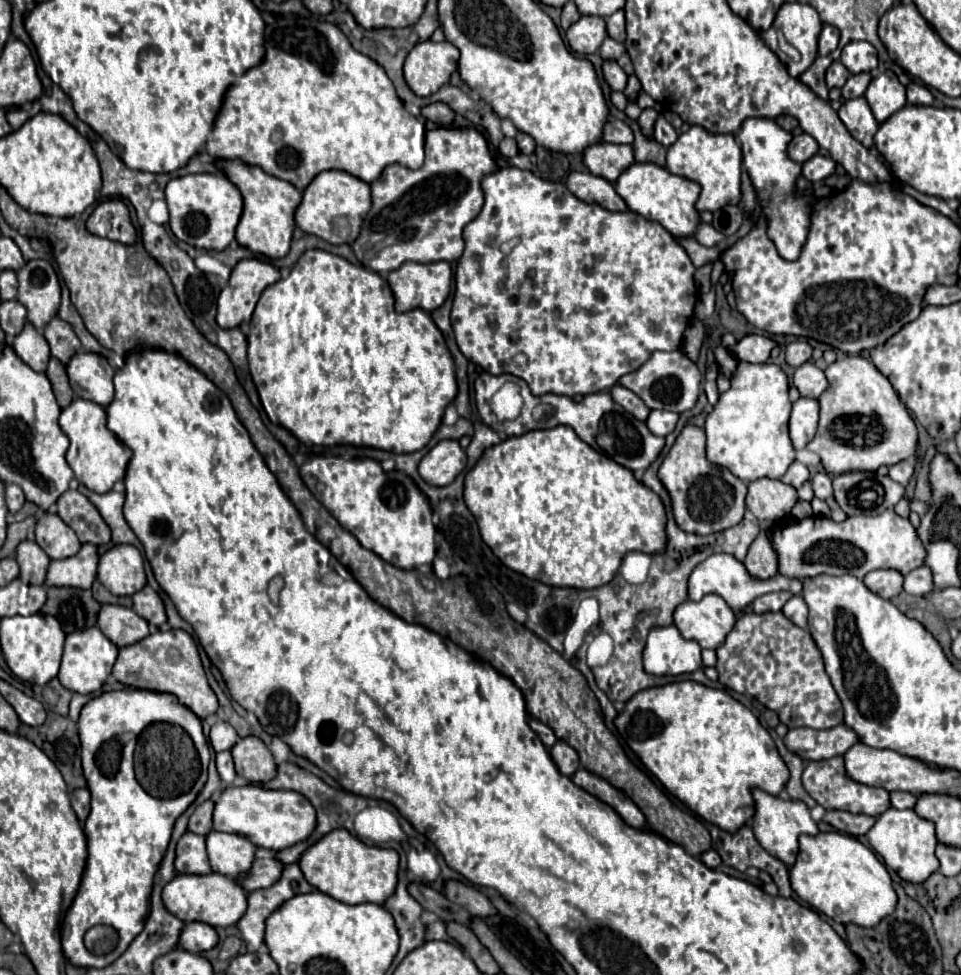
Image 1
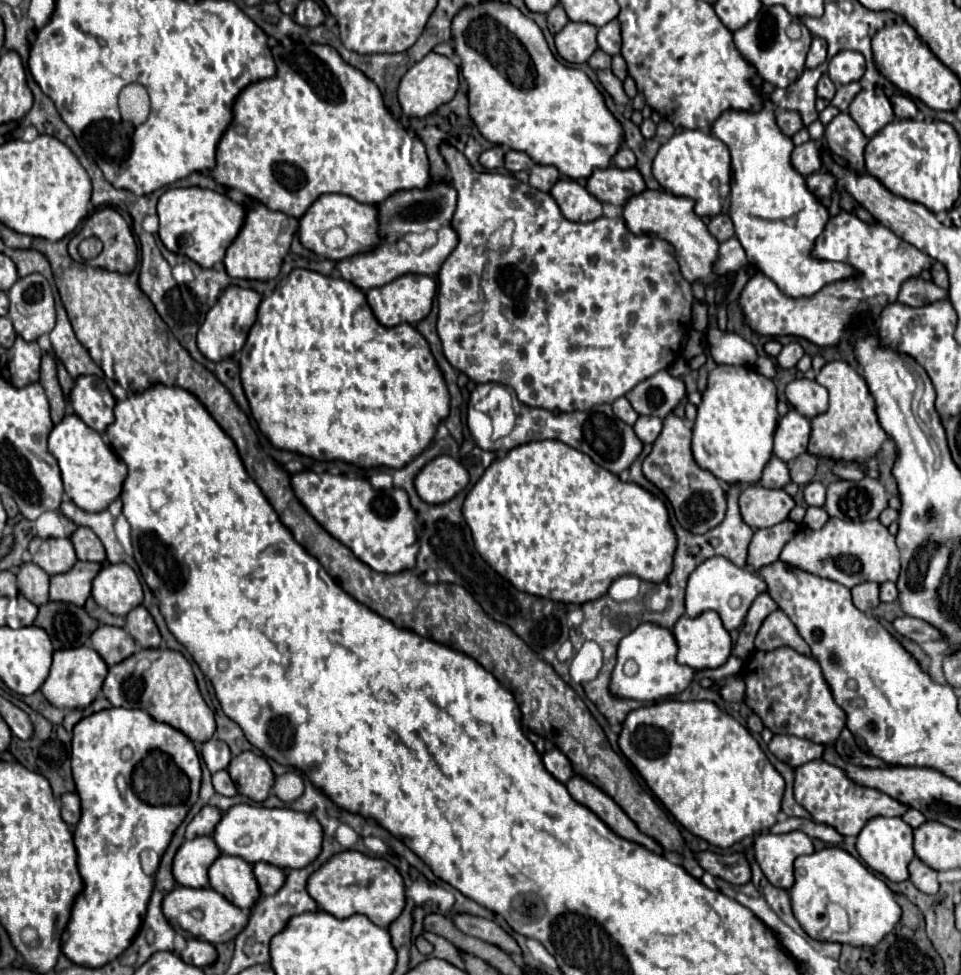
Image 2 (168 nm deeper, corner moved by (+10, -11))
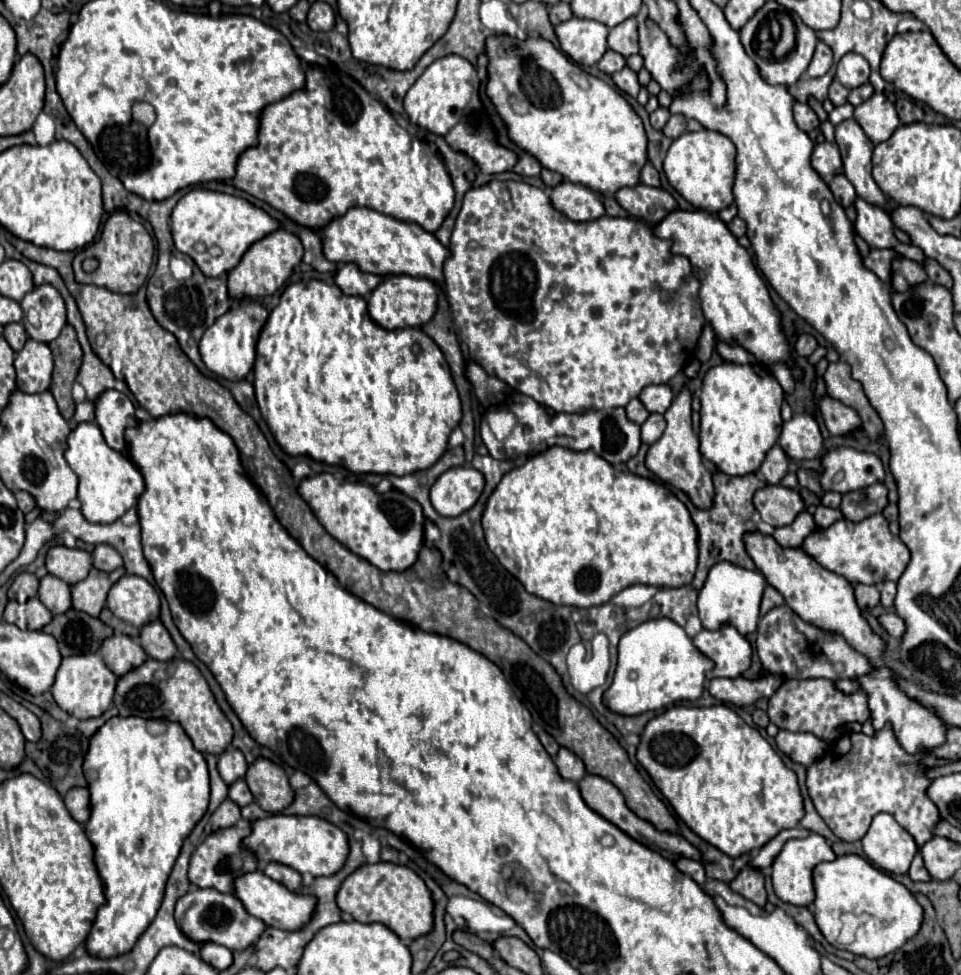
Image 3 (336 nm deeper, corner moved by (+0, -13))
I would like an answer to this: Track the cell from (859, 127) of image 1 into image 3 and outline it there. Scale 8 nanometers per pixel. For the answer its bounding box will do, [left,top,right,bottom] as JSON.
[836,118,890,212]

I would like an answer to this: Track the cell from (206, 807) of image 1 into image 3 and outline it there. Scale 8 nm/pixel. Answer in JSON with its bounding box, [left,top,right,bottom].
[206,800,240,832]

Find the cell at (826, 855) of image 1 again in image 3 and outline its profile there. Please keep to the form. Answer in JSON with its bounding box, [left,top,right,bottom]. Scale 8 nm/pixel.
[812,854,922,958]

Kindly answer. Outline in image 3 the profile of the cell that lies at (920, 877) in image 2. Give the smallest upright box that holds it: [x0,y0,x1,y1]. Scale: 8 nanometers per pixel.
[908,854,932,882]

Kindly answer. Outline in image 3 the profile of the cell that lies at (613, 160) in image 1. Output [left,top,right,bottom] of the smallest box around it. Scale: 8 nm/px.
[614,182,678,224]

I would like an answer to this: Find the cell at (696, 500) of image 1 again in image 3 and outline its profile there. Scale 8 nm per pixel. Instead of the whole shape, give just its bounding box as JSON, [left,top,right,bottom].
[646,390,714,510]

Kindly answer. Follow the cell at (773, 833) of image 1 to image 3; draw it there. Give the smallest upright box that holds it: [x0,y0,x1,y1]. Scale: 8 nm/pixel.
[772,834,836,906]

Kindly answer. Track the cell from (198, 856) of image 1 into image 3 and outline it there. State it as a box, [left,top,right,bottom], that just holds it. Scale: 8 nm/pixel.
[188,824,258,892]

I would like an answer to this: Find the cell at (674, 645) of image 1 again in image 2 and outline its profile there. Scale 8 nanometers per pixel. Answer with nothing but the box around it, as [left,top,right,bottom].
[612,622,694,702]

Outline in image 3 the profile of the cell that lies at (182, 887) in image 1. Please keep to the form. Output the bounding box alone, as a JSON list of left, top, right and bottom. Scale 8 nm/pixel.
[176,888,266,950]

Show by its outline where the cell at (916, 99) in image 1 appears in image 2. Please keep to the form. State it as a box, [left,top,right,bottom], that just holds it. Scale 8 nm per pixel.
[890,94,918,118]

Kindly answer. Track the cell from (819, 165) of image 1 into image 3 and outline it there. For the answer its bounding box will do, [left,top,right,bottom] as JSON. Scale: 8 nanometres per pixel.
[828,174,856,206]

